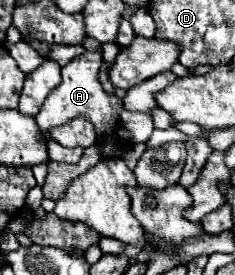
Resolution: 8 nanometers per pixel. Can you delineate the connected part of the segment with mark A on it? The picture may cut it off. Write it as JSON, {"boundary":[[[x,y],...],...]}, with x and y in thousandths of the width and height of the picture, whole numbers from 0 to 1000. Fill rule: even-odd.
{"boundary":[[[353,189],[345,204],[311,211],[285,240],[260,247],[260,305],[209,342],[191,378],[174,385],[174,407],[149,422],[149,444],[183,495],[251,451],[277,451],[311,429],[370,429],[413,465],[421,509],[489,509],[515,524],[583,524],[626,516],[651,480],[651,436],[634,415],[557,415],[523,393],[523,371],[498,349],[455,342],[421,305],[421,247],[430,247],[430,189]],[[532,458],[532,465],[506,465]],[[209,465],[209,473],[200,473]],[[549,509],[549,516],[540,516]]]}

